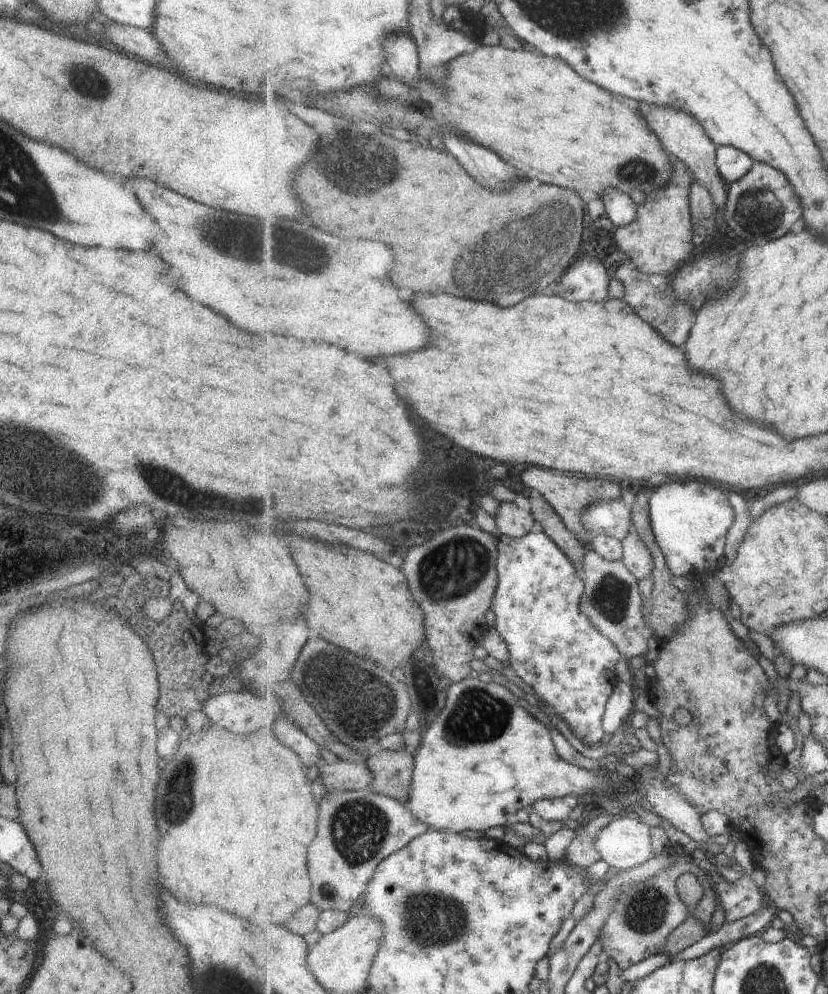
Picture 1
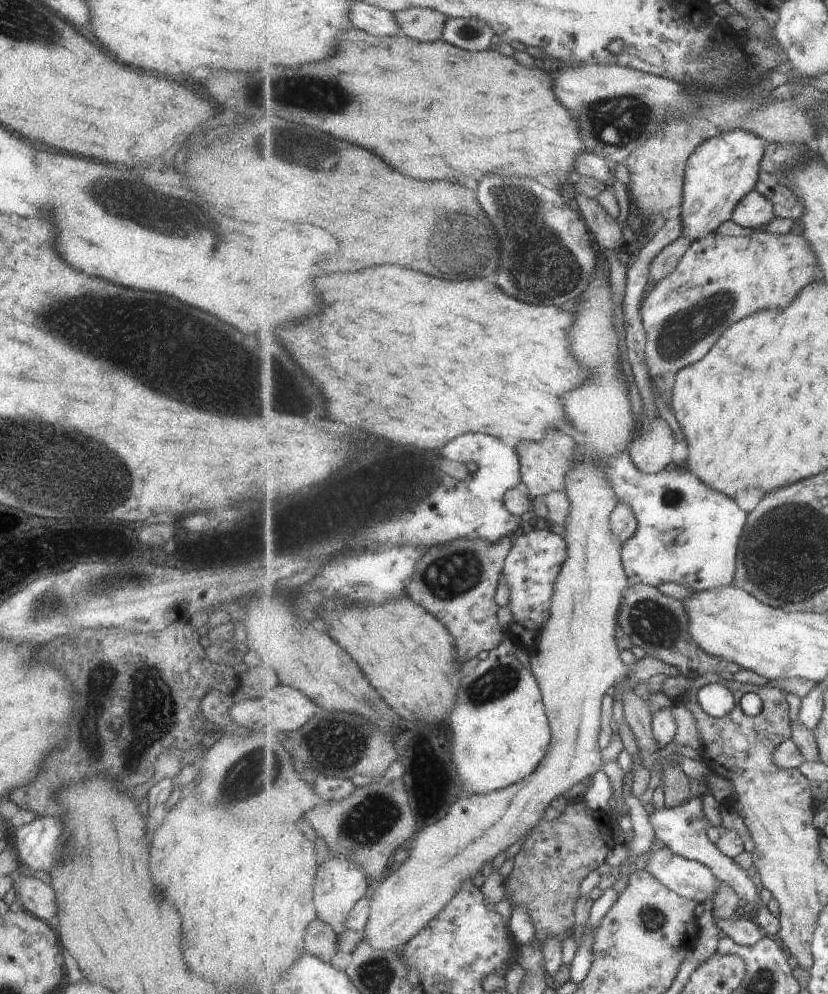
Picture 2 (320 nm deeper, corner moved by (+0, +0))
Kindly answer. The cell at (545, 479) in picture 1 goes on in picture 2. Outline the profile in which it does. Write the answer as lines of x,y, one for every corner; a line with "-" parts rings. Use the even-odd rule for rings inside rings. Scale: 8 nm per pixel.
549,429
545,433
545,438
540,441
521,441
515,448
518,448
518,455
520,456
522,486
534,500
553,492
553,490
566,494
566,474
572,469
570,460
576,451
575,440
571,436
559,432
559,429

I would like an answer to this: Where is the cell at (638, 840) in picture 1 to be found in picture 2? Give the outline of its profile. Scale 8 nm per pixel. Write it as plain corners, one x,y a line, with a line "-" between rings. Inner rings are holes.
667,846
653,853
645,869
673,892
698,903
713,902
719,890
720,881
708,866
674,854

